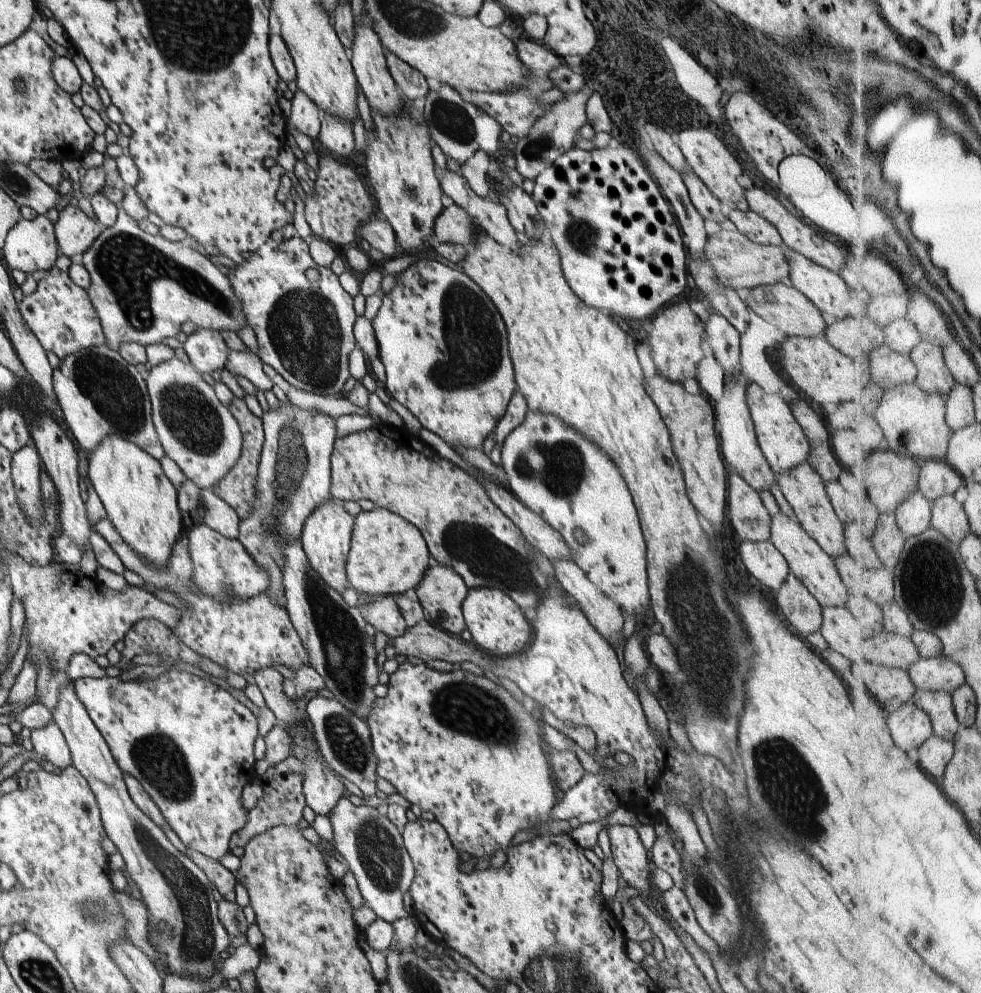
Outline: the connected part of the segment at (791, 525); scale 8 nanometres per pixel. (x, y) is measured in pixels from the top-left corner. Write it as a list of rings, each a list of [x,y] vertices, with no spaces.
[[[782,512],[771,517],[771,541],[788,561],[790,570],[802,581],[822,608],[846,608],[851,593],[842,582],[835,567],[835,560],[822,550],[822,547],[802,528],[799,522],[792,520]]]

